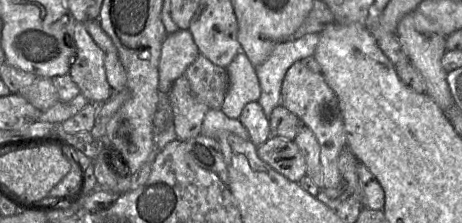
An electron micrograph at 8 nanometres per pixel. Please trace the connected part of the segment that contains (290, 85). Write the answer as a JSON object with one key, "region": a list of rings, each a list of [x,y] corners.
{"region":[[[296,61],[284,76],[280,106],[295,114],[315,135],[320,146],[320,162],[323,169],[322,189],[338,186],[341,181],[338,160],[340,153],[346,148],[346,134],[338,98],[323,75],[312,72]]]}

